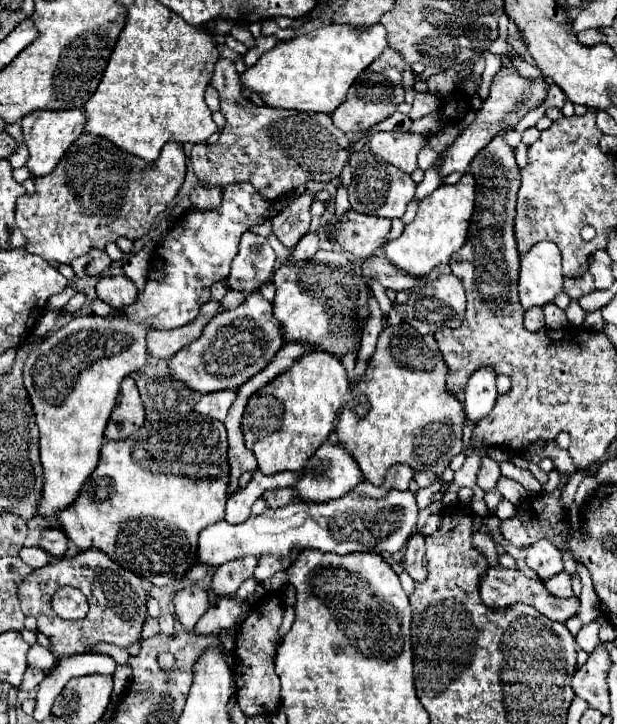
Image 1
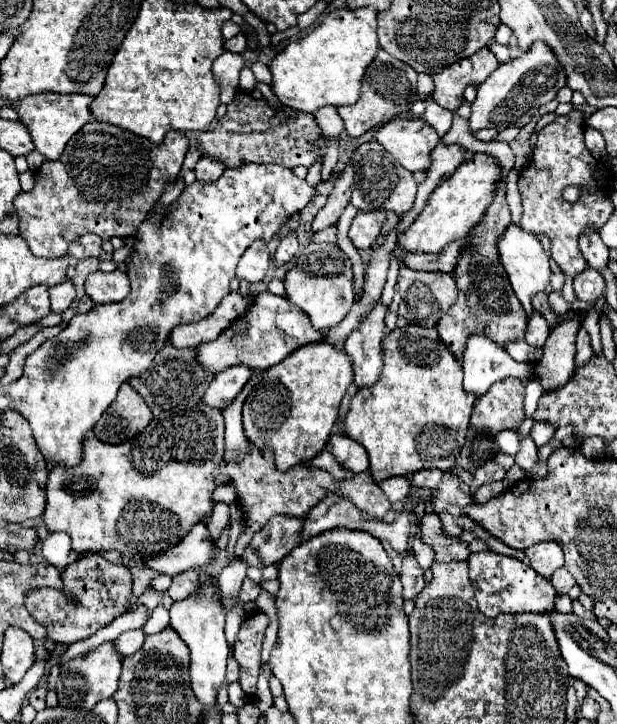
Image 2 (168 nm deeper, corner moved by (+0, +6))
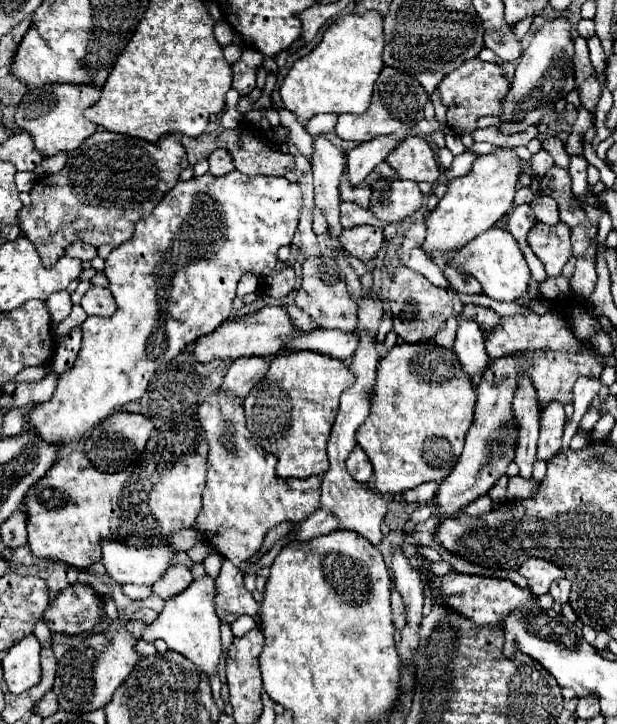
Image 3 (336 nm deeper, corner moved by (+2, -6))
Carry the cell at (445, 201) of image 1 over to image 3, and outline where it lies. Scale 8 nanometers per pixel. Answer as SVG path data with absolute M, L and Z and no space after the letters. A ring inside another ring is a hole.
M496 148L494 152L480 156L466 176L450 180L446 194L426 218L428 234L422 250L426 254L454 252L466 246L478 234L492 228L512 206L520 170L520 160L512 148Z

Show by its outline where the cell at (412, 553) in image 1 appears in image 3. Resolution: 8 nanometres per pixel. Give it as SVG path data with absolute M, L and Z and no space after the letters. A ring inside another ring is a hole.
M398 590L392 592L392 610L394 610L394 624L398 630L402 630L406 624L406 608L402 596L398 596Z

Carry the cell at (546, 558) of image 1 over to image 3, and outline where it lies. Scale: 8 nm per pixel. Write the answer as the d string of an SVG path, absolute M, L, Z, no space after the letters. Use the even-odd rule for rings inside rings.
M530 558L530 560L526 560L526 562L518 568L518 572L528 580L528 588L530 588L530 592L536 594L536 596L546 594L548 588L550 588L550 584L552 584L554 580L564 578L564 572L562 572L556 564L552 564L552 562L548 562L548 560L540 560L540 558Z

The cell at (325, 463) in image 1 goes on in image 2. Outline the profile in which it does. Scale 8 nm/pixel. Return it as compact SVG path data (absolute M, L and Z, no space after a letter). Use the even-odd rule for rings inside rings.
M334 432L330 438L330 444L328 444L328 450L336 456L336 460L346 470L350 470L354 474L368 472L368 454L360 442L350 440L348 436L340 436L340 432Z

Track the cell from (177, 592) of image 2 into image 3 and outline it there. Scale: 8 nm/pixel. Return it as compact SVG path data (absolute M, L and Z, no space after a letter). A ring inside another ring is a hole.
M174 564L172 568L168 568L168 572L162 576L162 580L158 580L152 588L154 592L168 600L170 596L178 596L178 592L184 592L188 588L188 584L192 584L192 574L186 566L180 566L180 564Z

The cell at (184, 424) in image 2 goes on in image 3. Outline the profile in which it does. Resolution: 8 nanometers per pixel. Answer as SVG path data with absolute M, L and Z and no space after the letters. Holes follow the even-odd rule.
M184 350L164 370L158 370L152 376L146 396L126 404L130 412L150 412L148 416L156 424L154 430L156 434L146 444L146 450L142 452L140 462L136 466L108 474L98 472L94 466L90 466L90 460L86 458L84 452L72 452L66 458L58 460L46 472L46 476L40 478L34 488L30 488L30 492L24 498L24 504L28 506L28 546L32 548L32 554L38 558L60 560L78 568L88 568L102 558L100 548L102 540L122 540L122 544L132 546L158 546L168 544L170 534L182 528L192 528L198 518L198 512L202 510L200 494L206 482L206 460L208 460L206 434L198 424L198 406L206 400L210 392L216 392L220 388L220 382L226 372L228 362L216 360L202 364L196 362L188 350ZM122 486L126 490L124 516L122 516Z

